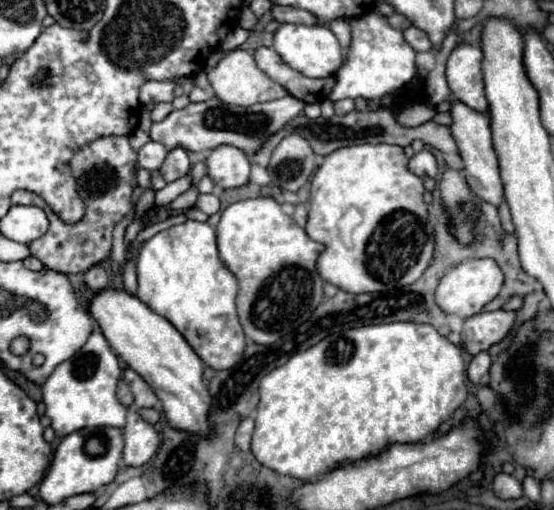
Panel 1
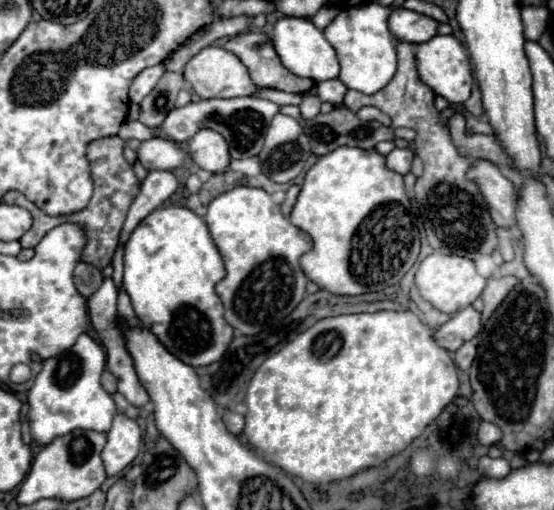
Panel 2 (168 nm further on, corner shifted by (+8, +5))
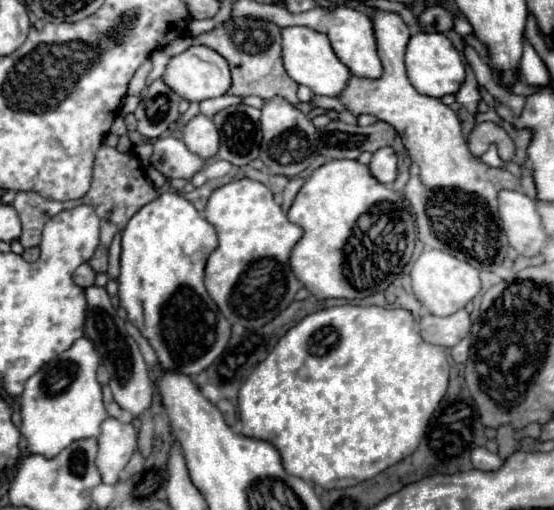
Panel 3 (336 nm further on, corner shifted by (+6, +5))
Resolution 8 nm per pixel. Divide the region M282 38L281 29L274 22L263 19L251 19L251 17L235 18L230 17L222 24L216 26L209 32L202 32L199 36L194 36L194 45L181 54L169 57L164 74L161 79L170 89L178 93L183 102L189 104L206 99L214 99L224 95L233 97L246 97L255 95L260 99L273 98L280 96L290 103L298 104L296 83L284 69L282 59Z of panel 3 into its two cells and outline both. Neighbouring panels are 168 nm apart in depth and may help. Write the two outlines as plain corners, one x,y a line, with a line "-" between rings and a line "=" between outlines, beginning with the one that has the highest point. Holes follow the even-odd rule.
230,17
213,30
194,36
194,44
212,48
226,60
231,76
227,95
241,98
255,95
260,99
280,96
290,103
298,104
296,91
299,84
284,69
281,29
274,22
251,17
=
200,44
190,46
188,50
184,50
173,58
169,57
161,79
169,85
170,89
177,92
186,104
200,103
206,99
227,95
231,85
230,67
224,57
212,48

